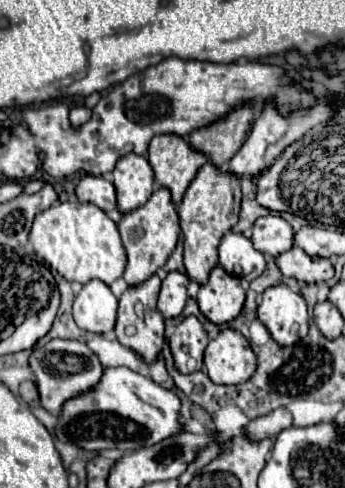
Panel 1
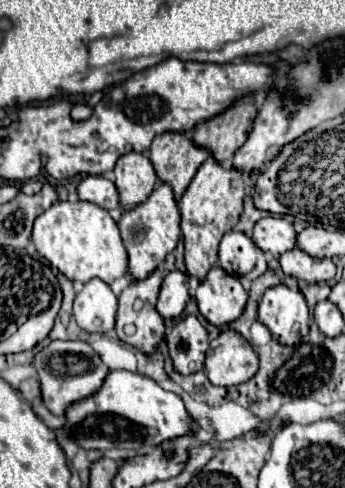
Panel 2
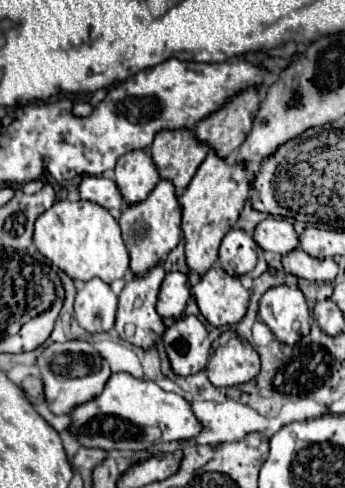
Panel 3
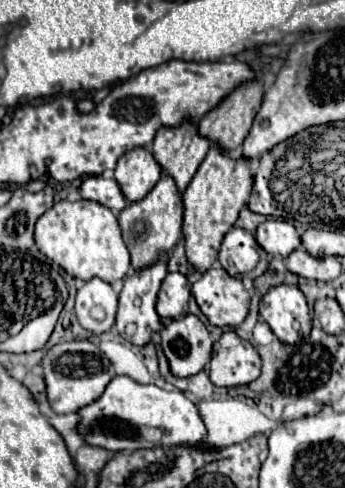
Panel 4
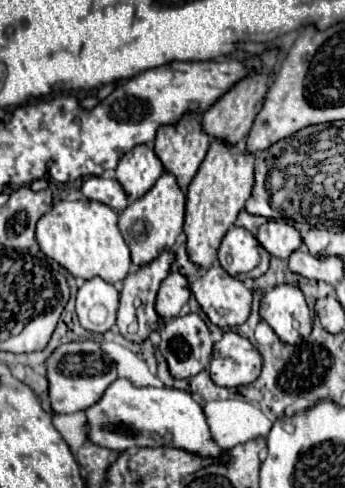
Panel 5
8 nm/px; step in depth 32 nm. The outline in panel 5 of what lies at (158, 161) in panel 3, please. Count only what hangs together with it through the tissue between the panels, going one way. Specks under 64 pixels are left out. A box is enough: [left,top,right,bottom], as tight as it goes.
[154,112,210,190]

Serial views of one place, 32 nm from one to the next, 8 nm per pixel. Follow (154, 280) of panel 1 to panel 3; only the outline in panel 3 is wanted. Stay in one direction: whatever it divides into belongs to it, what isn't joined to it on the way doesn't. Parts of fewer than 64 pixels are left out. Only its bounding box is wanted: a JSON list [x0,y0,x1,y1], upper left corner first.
[116,266,166,350]

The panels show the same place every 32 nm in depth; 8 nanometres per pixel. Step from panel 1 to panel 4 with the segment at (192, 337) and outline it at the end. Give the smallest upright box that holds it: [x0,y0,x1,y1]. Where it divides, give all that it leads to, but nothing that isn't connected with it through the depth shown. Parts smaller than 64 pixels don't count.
[162,314,212,378]

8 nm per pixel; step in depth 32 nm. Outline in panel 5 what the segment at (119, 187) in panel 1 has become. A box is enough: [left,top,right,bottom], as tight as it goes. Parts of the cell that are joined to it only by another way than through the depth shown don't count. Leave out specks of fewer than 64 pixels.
[116,144,164,200]

